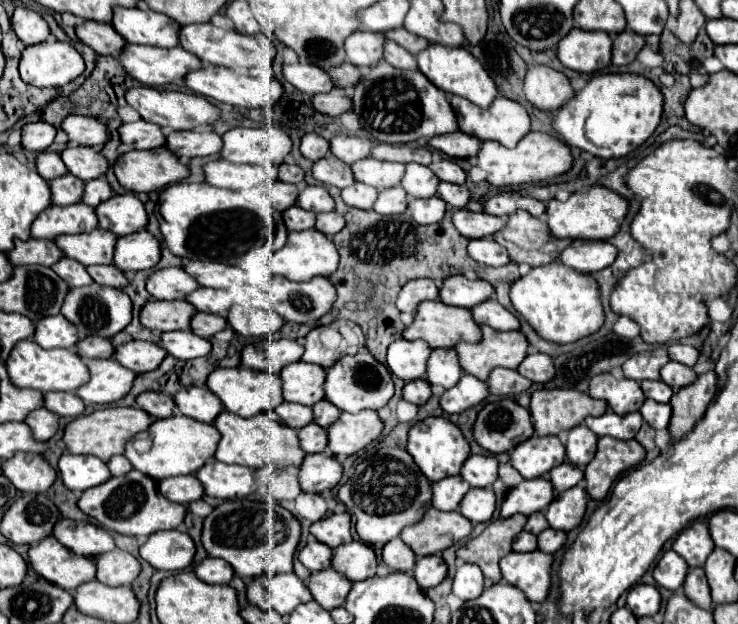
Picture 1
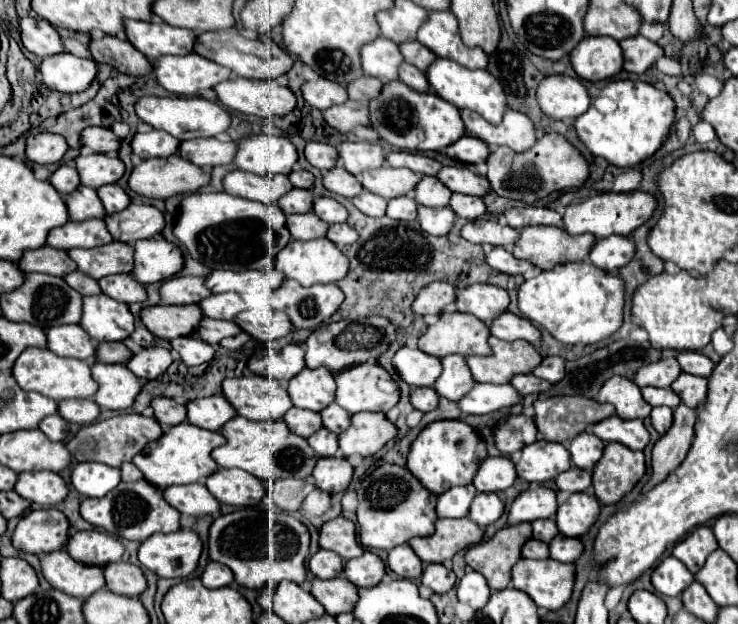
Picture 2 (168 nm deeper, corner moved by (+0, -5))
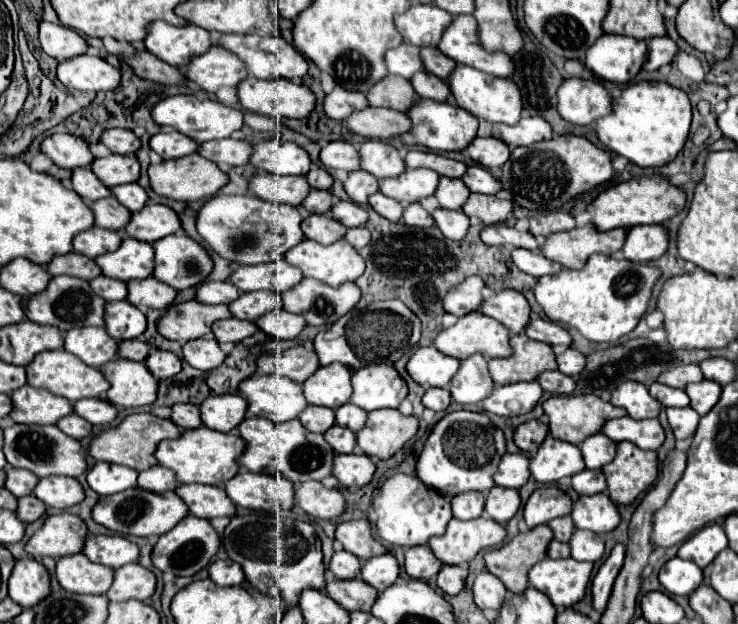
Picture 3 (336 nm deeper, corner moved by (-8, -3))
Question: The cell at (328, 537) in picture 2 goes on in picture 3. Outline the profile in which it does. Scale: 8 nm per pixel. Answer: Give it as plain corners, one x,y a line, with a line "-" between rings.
368,519
344,521
344,523
336,525
336,539
342,543
342,547
346,551
354,553
362,561
386,553
386,549
382,547
382,543
372,537

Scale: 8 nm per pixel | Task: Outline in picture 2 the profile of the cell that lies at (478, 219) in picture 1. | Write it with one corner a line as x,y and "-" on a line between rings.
474,219
462,227
462,237
470,243
512,247
516,243
516,239
520,237
520,231
514,227
504,227
498,221

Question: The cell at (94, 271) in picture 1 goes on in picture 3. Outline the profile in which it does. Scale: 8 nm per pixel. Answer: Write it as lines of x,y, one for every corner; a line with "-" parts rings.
154,277
132,279
132,281
126,283
126,287
128,287
128,297
126,299
132,305
146,305
150,309
164,309
176,297
176,289
168,287
166,283
160,283

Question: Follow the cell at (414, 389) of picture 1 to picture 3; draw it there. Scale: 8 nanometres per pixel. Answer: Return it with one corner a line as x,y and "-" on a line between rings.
428,389
422,397
424,407
432,409
432,411
446,411
446,407
450,405
450,391
444,389

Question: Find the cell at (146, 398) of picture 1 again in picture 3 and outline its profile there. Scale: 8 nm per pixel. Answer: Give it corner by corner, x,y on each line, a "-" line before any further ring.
176,403
172,407
172,417
170,417
180,429
196,429
202,425
200,419
200,409
192,403

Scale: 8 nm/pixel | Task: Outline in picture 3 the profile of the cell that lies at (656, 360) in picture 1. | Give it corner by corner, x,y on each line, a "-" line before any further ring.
682,365
682,367
674,367
670,371
664,371
664,375
658,377
658,383
684,389
688,383
702,381
702,379
704,379
704,375
698,365

